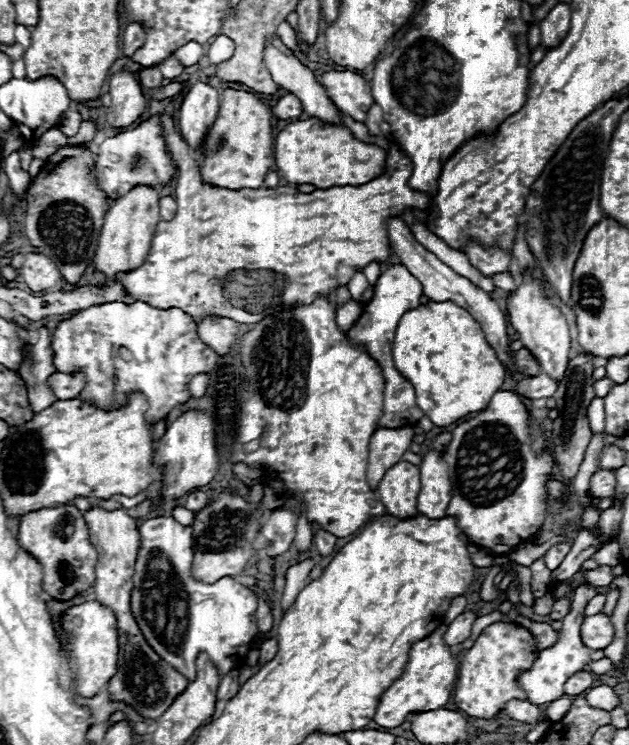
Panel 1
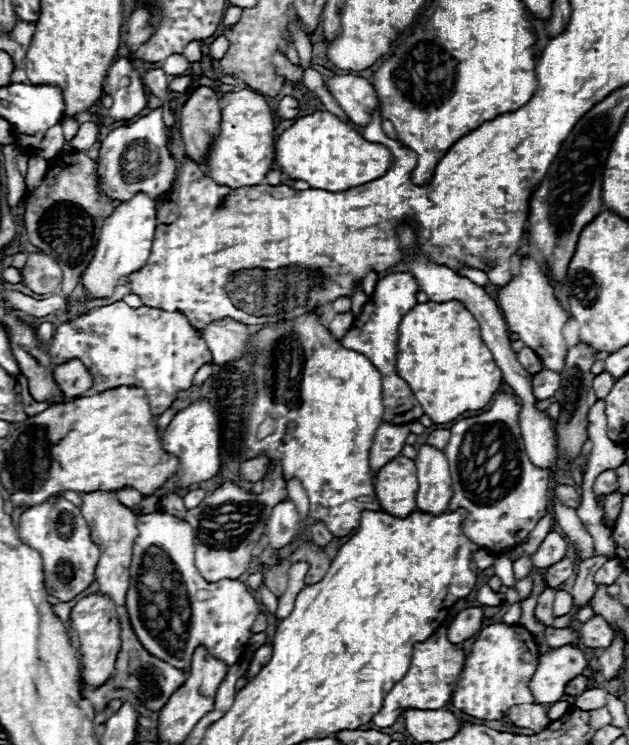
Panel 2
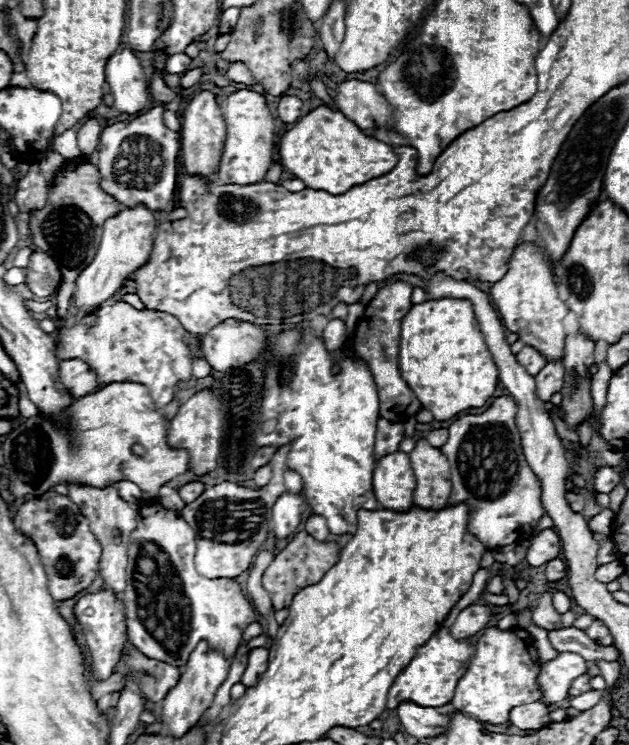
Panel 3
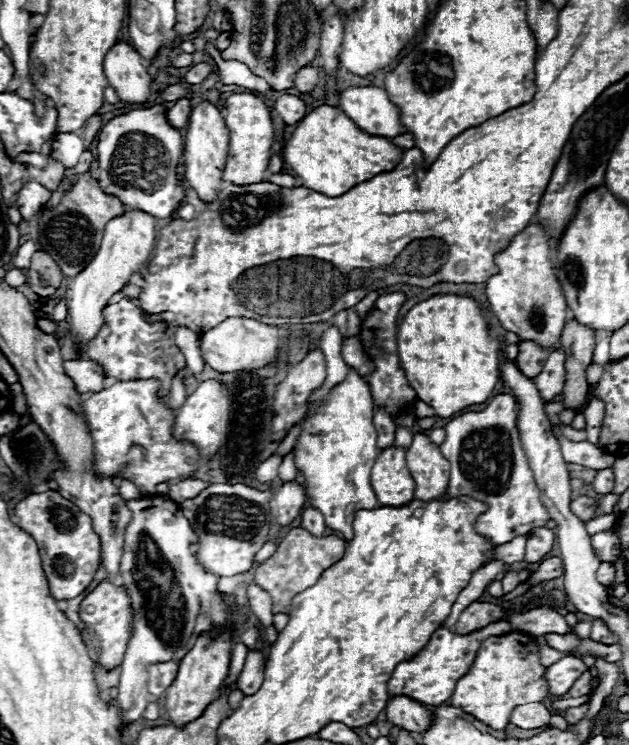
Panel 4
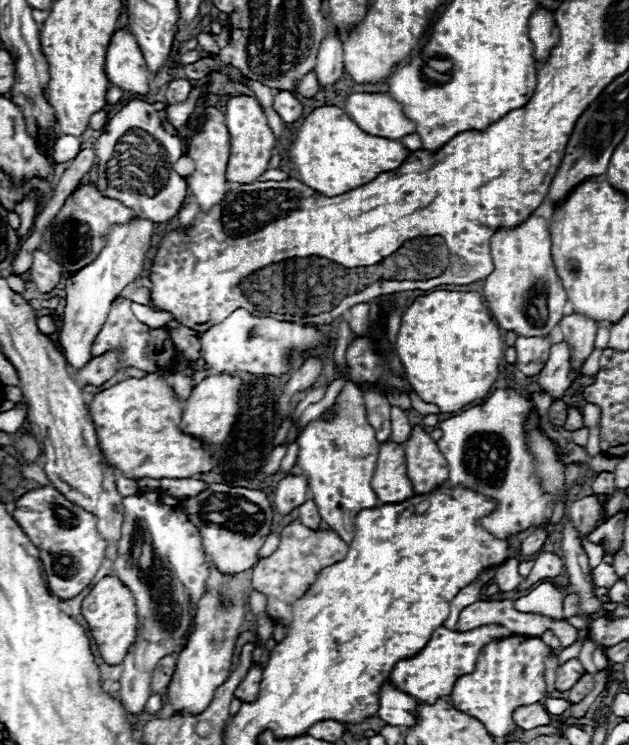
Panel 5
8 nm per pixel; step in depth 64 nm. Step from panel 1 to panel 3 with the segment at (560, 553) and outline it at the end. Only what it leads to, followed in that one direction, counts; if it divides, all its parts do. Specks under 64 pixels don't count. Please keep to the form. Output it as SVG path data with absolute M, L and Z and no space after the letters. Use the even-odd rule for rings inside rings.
M548 528L532 536L526 560L530 562L530 566L544 566L554 558L560 558L560 552L562 552L560 536L552 528Z

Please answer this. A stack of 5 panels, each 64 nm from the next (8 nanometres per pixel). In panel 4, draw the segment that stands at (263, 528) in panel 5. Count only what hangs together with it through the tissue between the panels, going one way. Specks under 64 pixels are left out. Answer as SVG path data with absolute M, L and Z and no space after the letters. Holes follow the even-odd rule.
M210 484L196 498L180 504L182 514L198 532L198 562L214 576L236 576L254 566L256 552L268 540L272 528L272 496L274 490L254 490L242 484Z

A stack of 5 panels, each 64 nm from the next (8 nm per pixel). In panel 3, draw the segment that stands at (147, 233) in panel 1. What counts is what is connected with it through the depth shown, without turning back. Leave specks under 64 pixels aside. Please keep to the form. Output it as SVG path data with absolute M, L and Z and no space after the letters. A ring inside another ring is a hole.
M138 204L134 208L124 208L116 216L106 220L98 252L76 280L76 294L74 294L76 308L102 306L108 298L116 294L116 290L120 290L122 280L126 280L132 272L136 272L140 266L148 262L156 236L154 234L156 224L158 224L156 216L144 204Z

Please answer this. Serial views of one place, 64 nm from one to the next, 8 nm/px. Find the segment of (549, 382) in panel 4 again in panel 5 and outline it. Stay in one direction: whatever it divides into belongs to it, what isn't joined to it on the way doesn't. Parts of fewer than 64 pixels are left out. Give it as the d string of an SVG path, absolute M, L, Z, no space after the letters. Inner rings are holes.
M556 344L550 348L550 356L542 368L542 372L536 376L538 390L550 394L554 400L560 400L564 392L572 386L576 380L576 374L570 372L570 350L568 346Z

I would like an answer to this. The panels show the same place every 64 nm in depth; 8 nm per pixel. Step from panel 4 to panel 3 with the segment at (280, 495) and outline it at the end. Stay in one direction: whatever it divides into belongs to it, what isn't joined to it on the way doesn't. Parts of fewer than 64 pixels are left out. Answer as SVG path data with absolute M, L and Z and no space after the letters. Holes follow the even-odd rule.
M290 492L282 494L272 508L272 534L276 540L286 540L298 532L302 520L304 498Z

